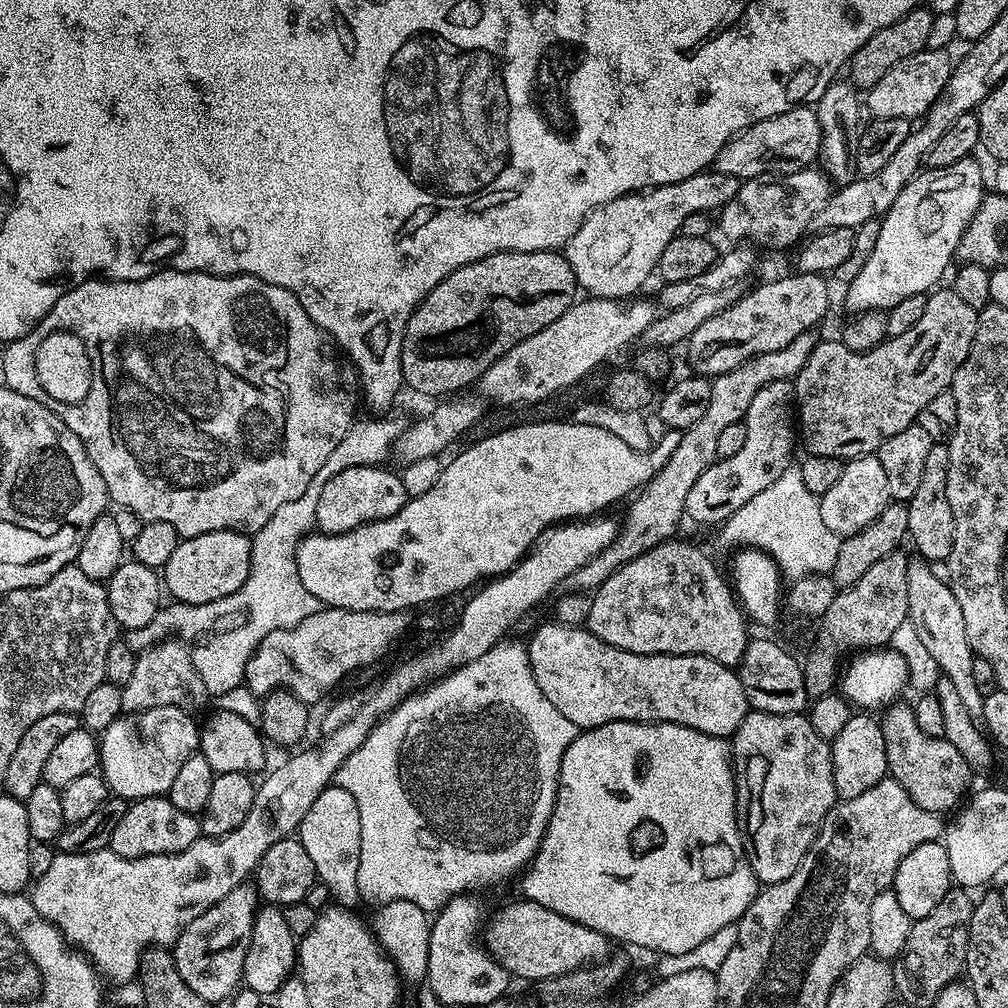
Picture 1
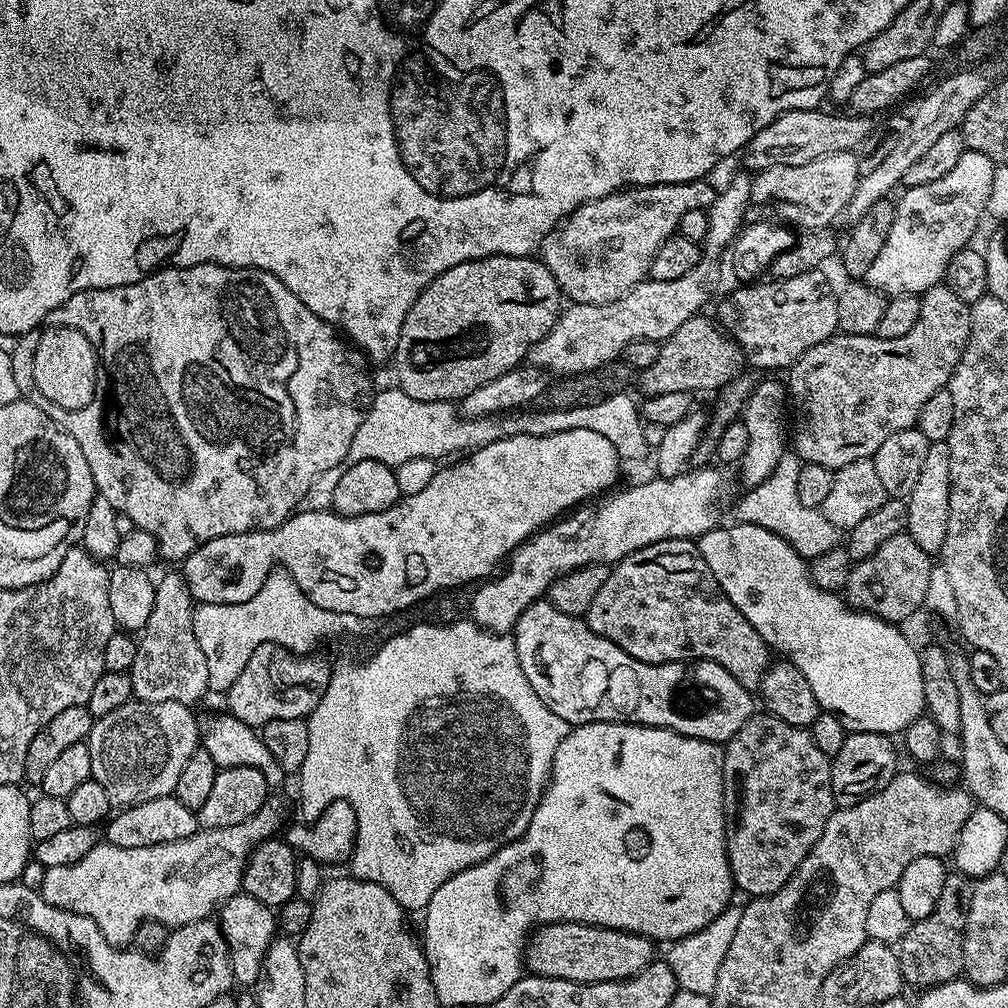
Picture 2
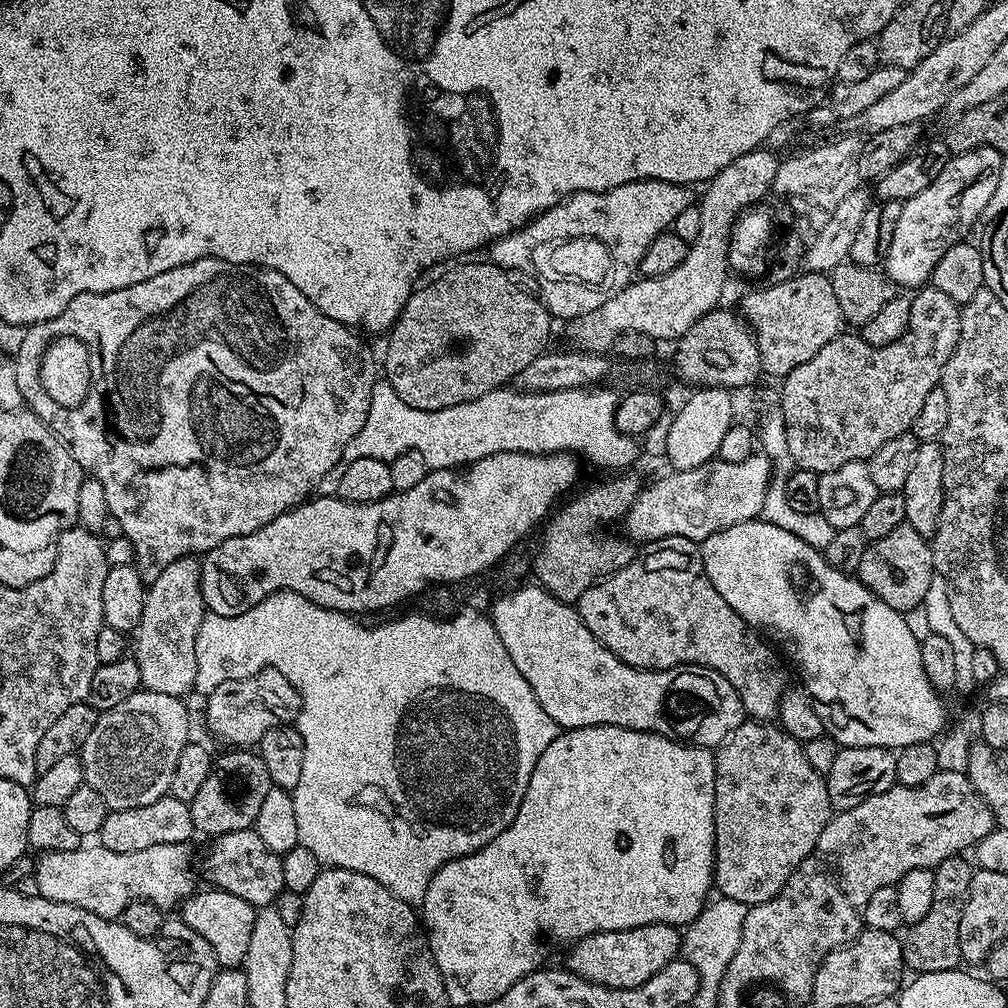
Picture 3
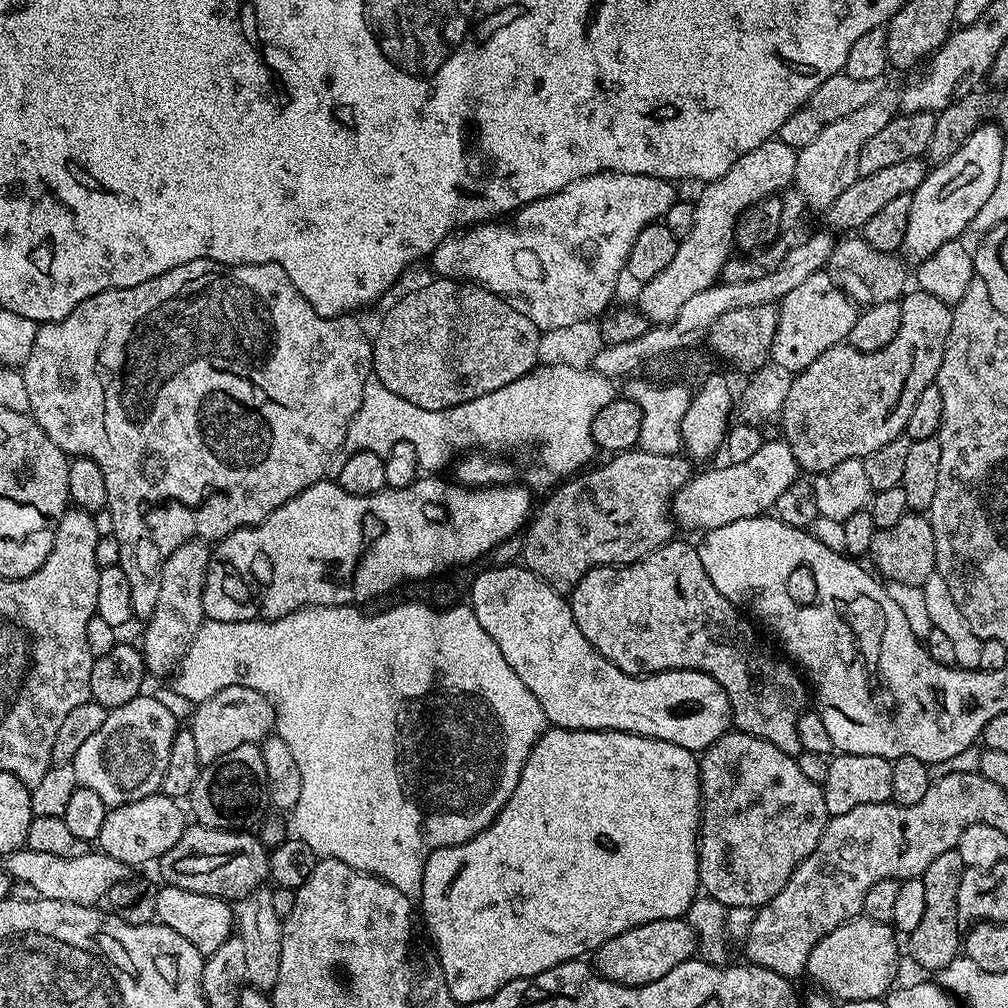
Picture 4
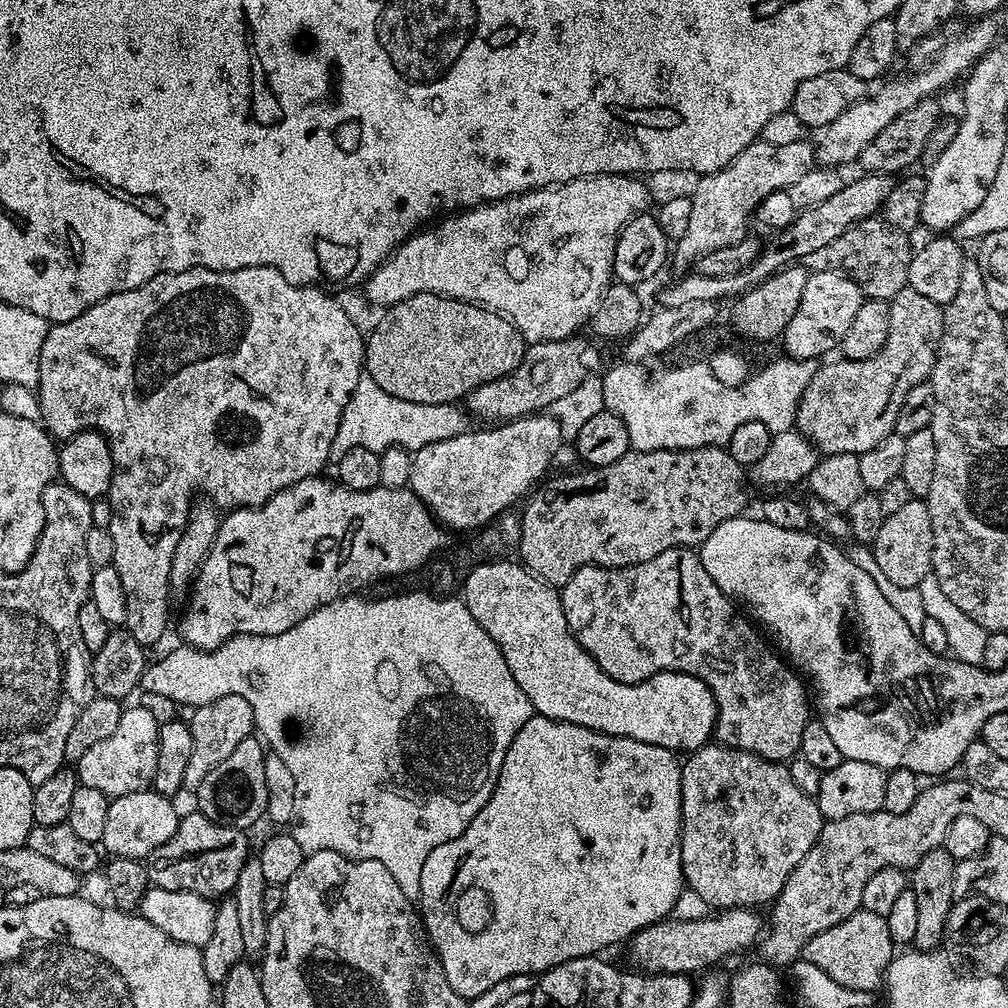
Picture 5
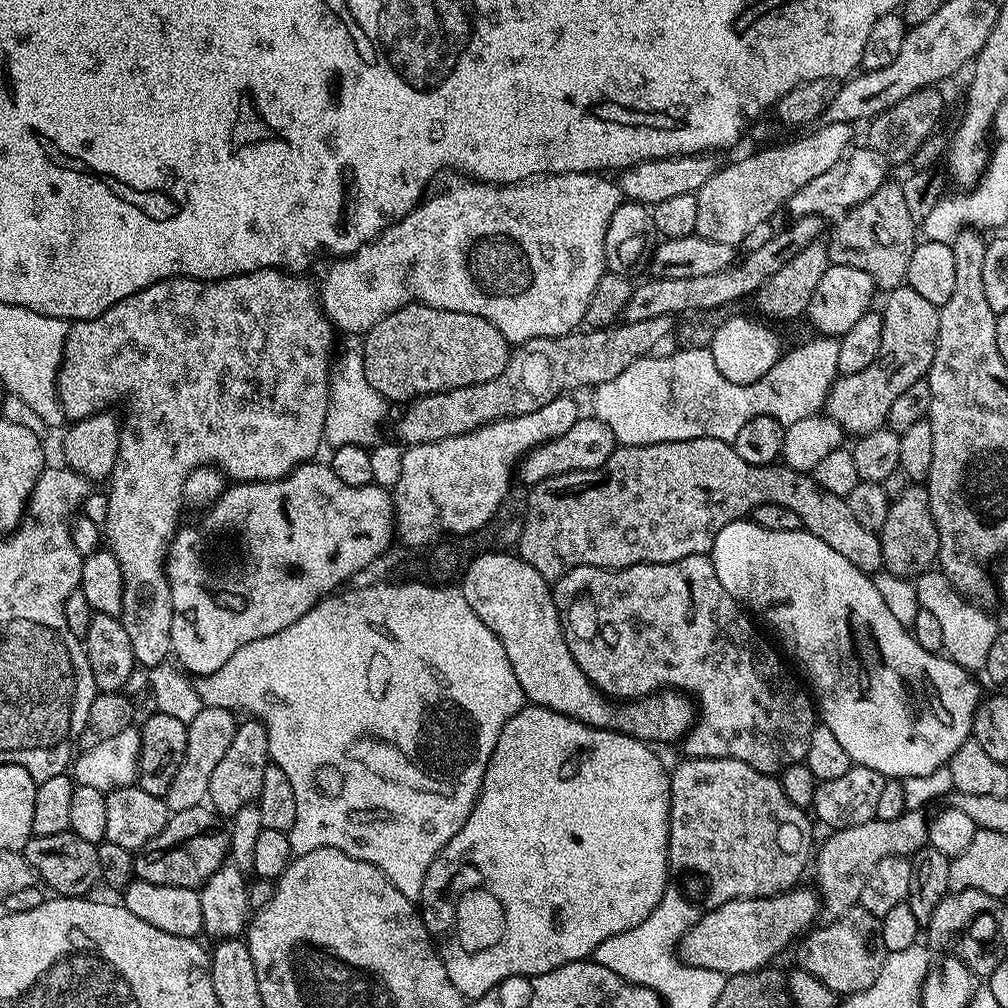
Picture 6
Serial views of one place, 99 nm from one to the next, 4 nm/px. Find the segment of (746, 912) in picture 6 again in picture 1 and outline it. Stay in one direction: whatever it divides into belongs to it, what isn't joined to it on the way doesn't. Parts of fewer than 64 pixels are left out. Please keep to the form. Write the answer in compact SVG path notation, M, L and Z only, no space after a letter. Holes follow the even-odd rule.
M517 900L517 904L508 904L501 912L494 913L492 921L489 924L487 921L486 924L488 955L493 956L507 970L509 977L543 982L609 959L610 941L598 930L590 930L590 926L582 926L570 918L562 918L562 914L554 914L554 910L546 910L546 906L538 906L538 902L533 900Z

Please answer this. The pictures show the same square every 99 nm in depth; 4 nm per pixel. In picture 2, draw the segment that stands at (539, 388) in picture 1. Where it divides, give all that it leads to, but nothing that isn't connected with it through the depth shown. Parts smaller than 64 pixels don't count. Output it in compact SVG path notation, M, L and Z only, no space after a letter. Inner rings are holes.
M697 270L688 276L674 278L670 282L645 278L639 284L634 285L625 296L619 296L618 299L605 304L569 303L561 311L556 325L550 330L550 334L546 334L546 338L542 338L542 342L532 345L532 349L529 350L528 360L531 367L541 369L549 374L560 372L556 374L567 378L589 372L603 364L609 364L611 360L621 359L626 346L630 346L630 342L669 340L674 334L674 330L678 330L678 326L682 326L682 322L686 322L691 316L697 315L703 309L700 307L703 306L704 299L708 296L708 288L704 285L702 273L703 271Z

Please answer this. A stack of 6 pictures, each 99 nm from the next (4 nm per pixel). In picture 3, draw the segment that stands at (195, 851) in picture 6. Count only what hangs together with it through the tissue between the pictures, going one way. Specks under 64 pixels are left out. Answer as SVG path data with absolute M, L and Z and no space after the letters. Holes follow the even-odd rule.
M252 828L231 832L225 836L217 836L211 841L212 853L208 856L208 880L213 889L230 894L238 894L238 898L246 898L252 907L259 910L275 905L276 900L284 891L282 882L282 862L280 856L269 850L256 831Z

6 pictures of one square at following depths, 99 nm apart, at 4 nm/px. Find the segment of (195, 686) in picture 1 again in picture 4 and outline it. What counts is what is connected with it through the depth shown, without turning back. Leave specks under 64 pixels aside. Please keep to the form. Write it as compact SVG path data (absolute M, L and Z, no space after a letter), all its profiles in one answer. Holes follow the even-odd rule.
M187 540L162 566L158 602L154 614L143 625L144 666L156 676L168 676L184 660L188 647L197 643L204 614L204 583L208 573L208 563L212 561L209 545L203 540Z

